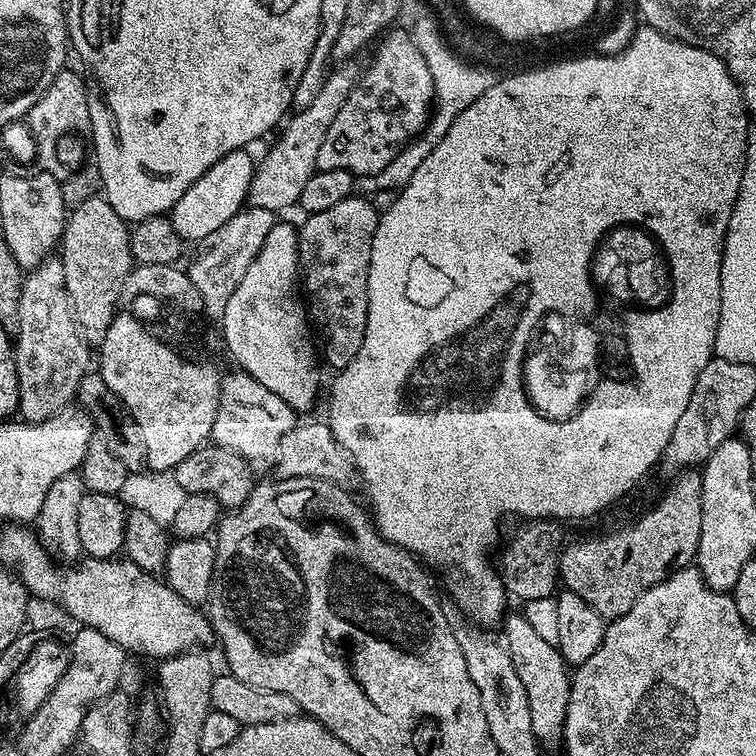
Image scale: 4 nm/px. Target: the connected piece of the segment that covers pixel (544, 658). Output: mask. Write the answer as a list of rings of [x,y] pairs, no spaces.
[[[509,615],[503,621],[503,643],[510,654],[510,662],[514,662],[514,670],[518,670],[518,678],[522,678],[522,687],[526,690],[526,698],[530,702],[530,718],[534,725],[534,734],[541,745],[559,745],[564,735],[566,722],[566,706],[570,698],[570,672],[566,667],[560,649],[549,641],[524,616]]]

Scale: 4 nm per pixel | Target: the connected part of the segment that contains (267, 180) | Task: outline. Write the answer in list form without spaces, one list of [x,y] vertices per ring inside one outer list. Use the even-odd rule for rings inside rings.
[[[344,62],[333,67],[314,102],[310,106],[299,109],[295,113],[297,116],[293,115],[283,125],[285,128],[280,141],[265,154],[264,161],[260,160],[255,165],[247,198],[247,203],[251,207],[283,214],[287,208],[295,209],[299,205],[302,189],[318,170],[316,163],[318,150],[322,150],[322,138],[326,138],[326,130],[330,130],[334,118],[338,118],[338,110],[342,110],[346,98],[356,89],[361,75],[361,65],[356,65],[356,62]]]

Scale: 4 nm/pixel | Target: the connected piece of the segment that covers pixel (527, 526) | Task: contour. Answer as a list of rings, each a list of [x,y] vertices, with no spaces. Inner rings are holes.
[[[533,520],[521,523],[519,526],[521,528],[517,530],[516,537],[509,542],[508,548],[499,549],[499,552],[501,551],[500,564],[498,560],[500,581],[503,582],[509,597],[517,596],[520,600],[544,600],[553,591],[552,596],[558,588],[558,553],[562,548],[561,525],[550,520]]]

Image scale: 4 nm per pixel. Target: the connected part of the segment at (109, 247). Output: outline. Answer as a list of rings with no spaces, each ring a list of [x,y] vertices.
[[[103,195],[94,196],[82,206],[71,209],[58,255],[66,274],[66,290],[80,336],[85,344],[99,346],[102,338],[106,338],[106,330],[110,330],[110,322],[118,315],[126,278],[134,267],[129,225],[114,214]]]

